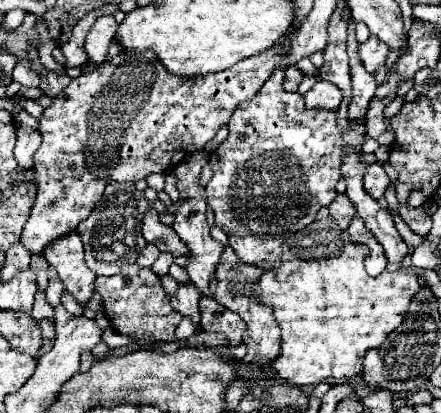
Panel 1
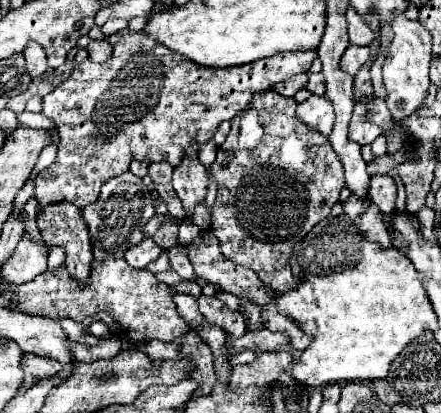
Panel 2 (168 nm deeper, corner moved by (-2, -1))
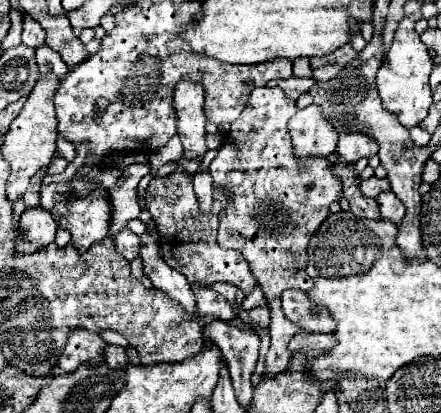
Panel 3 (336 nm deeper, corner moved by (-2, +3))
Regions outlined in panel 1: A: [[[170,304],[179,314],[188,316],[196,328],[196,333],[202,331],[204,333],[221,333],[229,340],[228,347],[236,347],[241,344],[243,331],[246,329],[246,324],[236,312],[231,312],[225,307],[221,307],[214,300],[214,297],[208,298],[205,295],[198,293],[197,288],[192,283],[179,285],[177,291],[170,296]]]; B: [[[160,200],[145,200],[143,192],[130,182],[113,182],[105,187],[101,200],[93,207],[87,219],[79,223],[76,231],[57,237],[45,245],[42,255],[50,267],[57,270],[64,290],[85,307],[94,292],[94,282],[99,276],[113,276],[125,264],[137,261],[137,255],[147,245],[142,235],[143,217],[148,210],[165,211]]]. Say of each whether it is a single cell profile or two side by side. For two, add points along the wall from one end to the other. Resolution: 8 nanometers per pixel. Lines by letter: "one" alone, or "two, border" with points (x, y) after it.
A: two, border (202, 295), (198, 299), (197, 305), (202, 330)
B: two, border (76, 230), (82, 241), (84, 261), (96, 275)

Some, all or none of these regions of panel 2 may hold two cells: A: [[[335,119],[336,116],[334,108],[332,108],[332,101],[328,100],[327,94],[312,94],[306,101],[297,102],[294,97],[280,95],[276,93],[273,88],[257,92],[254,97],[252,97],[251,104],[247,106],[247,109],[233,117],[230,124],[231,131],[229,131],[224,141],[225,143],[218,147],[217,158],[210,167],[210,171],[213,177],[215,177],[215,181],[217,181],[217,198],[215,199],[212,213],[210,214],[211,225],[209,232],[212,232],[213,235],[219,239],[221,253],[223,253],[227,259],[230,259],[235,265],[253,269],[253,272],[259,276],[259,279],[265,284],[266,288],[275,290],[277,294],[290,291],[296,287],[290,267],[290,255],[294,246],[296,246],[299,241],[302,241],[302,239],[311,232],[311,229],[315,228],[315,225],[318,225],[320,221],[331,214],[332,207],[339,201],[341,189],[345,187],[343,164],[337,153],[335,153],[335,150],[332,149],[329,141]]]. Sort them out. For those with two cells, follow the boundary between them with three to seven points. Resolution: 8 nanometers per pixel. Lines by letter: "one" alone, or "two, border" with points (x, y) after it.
A: two, border (298, 102), (295, 115), (304, 124), (328, 136)

